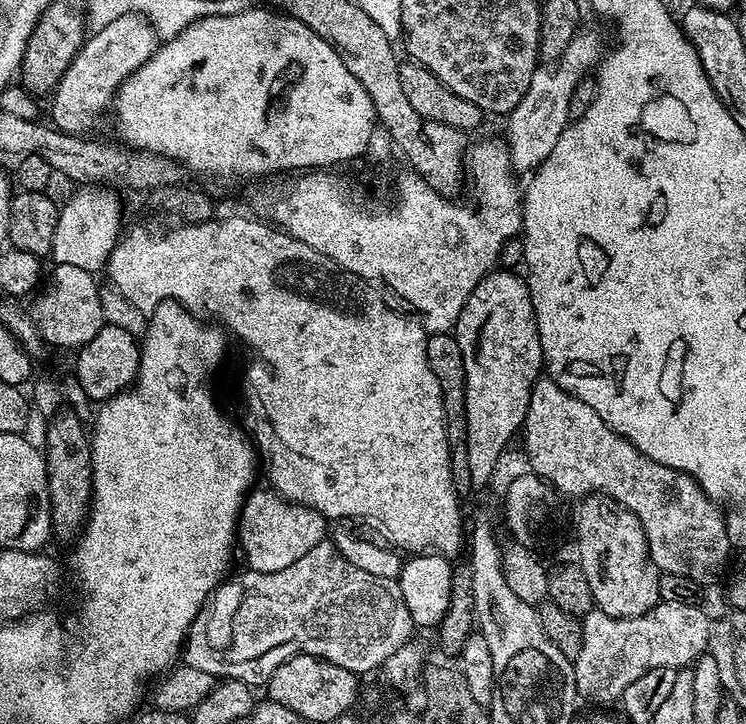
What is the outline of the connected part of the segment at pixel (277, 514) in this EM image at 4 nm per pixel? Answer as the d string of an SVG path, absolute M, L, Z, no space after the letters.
M253 491L248 499L244 501L244 508L240 511L240 522L238 525L238 548L244 551L244 560L249 569L253 572L272 572L276 568L291 566L293 562L298 562L302 554L310 554L314 546L325 543L330 527L329 521L318 510L307 508L304 504L294 504L290 500L275 491L268 492Z

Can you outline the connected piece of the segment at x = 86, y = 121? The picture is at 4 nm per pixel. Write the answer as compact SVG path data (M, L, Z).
M137 12L122 14L110 26L95 29L85 39L76 57L68 64L54 91L51 93L51 123L62 132L88 134L100 120L104 107L116 99L122 82L149 60L158 47L158 37L152 24Z

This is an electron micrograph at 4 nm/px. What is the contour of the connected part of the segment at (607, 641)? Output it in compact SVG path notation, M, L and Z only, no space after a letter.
M661 602L652 607L651 612L638 616L634 620L614 618L610 614L593 610L582 618L584 633L582 634L582 650L574 661L576 669L576 691L581 697L593 700L596 704L608 704L611 700L619 701L623 697L626 686L630 682L642 678L650 670L659 668L687 669L695 665L701 656L709 651L708 640L712 637L713 617L703 612L703 607L695 604L677 604Z

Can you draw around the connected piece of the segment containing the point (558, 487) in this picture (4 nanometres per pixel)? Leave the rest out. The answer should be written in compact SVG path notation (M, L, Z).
M537 380L524 419L522 440L523 436L524 452L532 463L529 464L531 471L552 485L561 497L583 498L593 494L608 496L635 514L638 522L642 522L642 530L646 534L648 557L661 573L669 572L701 586L707 586L727 564L727 568L729 567L728 526L725 513L720 513L723 512L721 505L700 489L700 483L694 477L687 476L670 466L662 466L650 457L643 456L626 437L619 436L609 424L602 422L599 414L590 410L586 402L562 390L553 380Z

